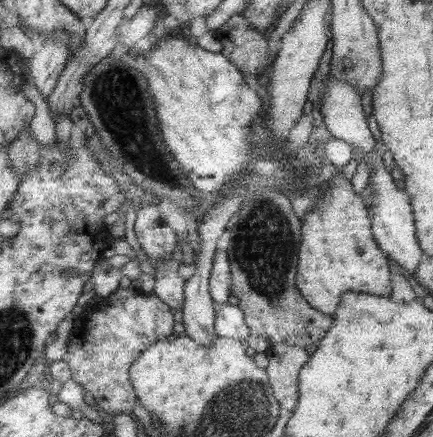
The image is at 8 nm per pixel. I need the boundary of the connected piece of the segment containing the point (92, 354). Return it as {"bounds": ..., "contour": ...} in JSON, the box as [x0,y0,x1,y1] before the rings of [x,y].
{"bounds":[61,286,172,417],"contour":[[[133,286],[116,290],[112,295],[101,298],[97,305],[83,314],[77,324],[76,336],[67,342],[65,353],[61,356],[71,372],[71,379],[78,383],[82,392],[88,392],[95,400],[97,410],[107,417],[132,410],[136,393],[129,379],[129,368],[142,351],[172,334],[172,314],[170,307],[153,294],[142,294]]]}

